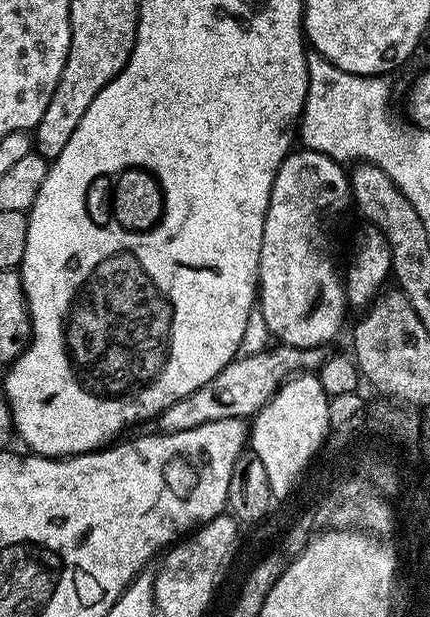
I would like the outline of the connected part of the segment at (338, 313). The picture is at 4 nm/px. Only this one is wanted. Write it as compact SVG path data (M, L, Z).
M305 148L291 149L286 155L286 159L280 164L280 168L274 177L272 192L268 200L268 212L264 216L264 236L260 240L260 264L258 265L258 292L256 295L256 309L264 312L264 324L268 324L268 332L271 339L277 340L283 346L292 348L314 348L316 346L325 347L326 342L330 342L342 330L342 321L346 318L348 303L346 300L346 288L343 275L340 273L340 266L334 263L334 250L330 247L330 229L334 226L334 221L345 212L351 209L352 199L350 197L350 176L344 169L343 163L330 158L327 154L321 154L315 150Z

